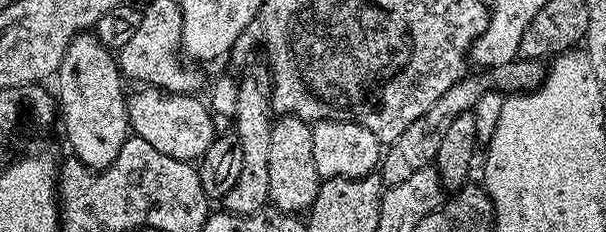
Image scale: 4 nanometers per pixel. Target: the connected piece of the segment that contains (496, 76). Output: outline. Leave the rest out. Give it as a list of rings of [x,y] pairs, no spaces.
[[[518,57],[507,65],[490,67],[477,73],[481,75],[466,74],[460,83],[447,89],[447,93],[443,93],[443,97],[439,97],[439,101],[435,101],[435,105],[431,105],[431,109],[427,109],[423,117],[419,117],[419,121],[411,121],[411,125],[407,125],[407,129],[403,129],[403,133],[399,133],[399,137],[393,143],[388,144],[379,164],[382,184],[394,187],[399,185],[399,181],[407,181],[407,177],[419,173],[419,169],[430,166],[439,153],[439,141],[447,125],[451,125],[451,121],[455,121],[455,117],[459,117],[463,112],[473,111],[476,103],[488,91],[501,91],[500,93],[531,91],[545,78],[546,70],[546,64],[540,59]]]

